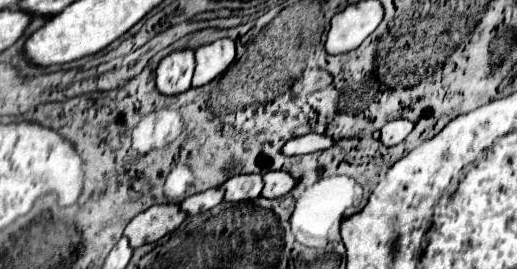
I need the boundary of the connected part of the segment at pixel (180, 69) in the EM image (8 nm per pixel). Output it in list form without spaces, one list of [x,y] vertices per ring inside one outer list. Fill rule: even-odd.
[[[177,49],[169,53],[157,67],[157,89],[163,95],[177,95],[191,87],[195,69],[193,49]]]

